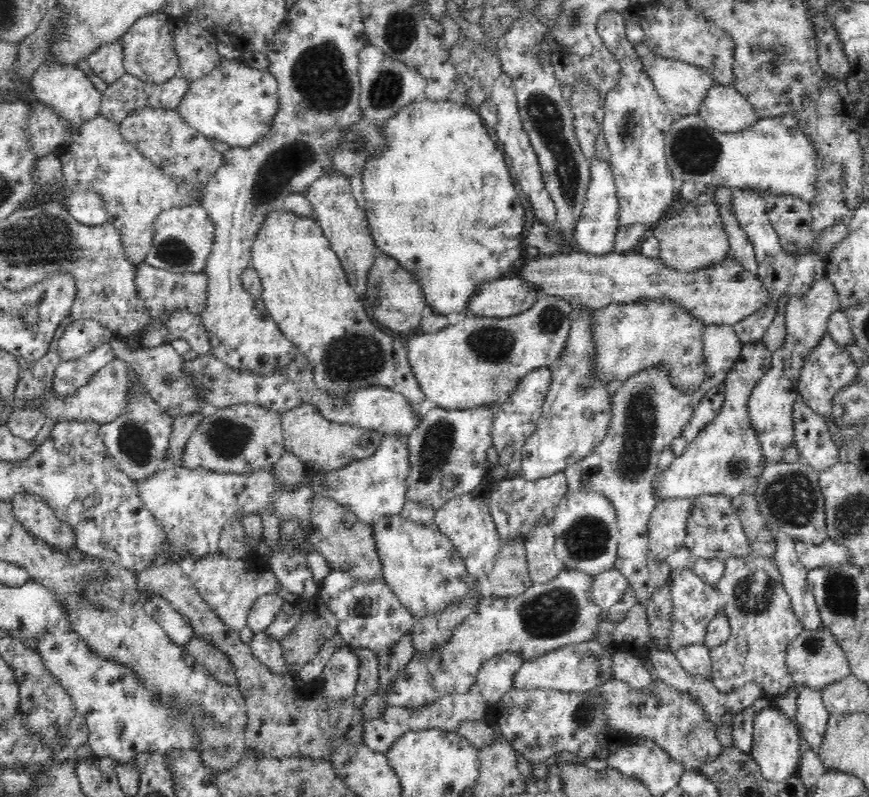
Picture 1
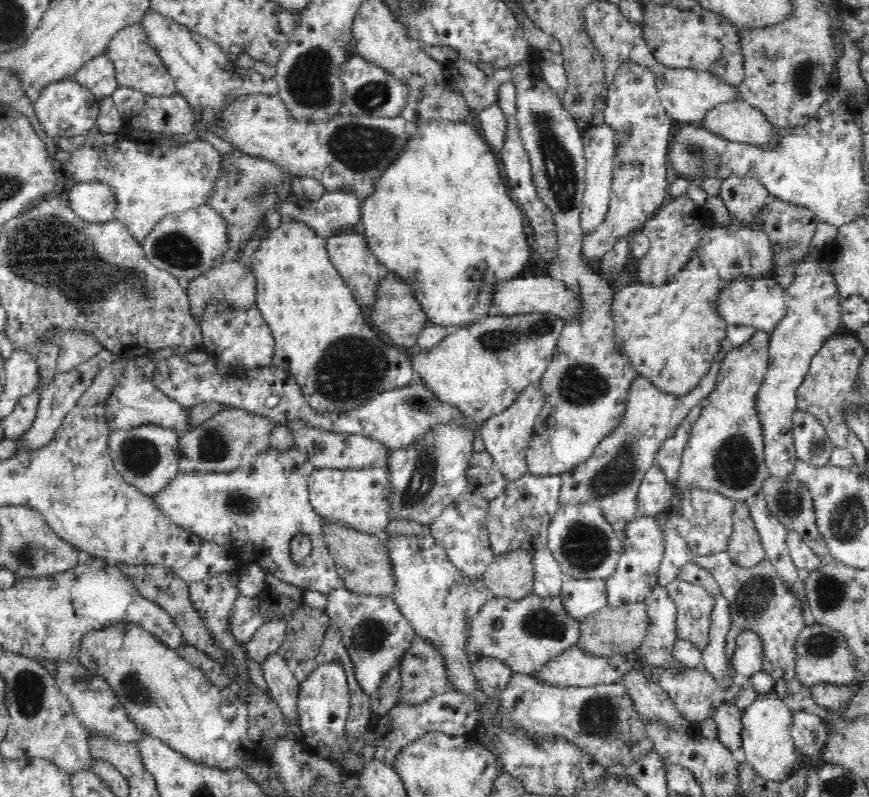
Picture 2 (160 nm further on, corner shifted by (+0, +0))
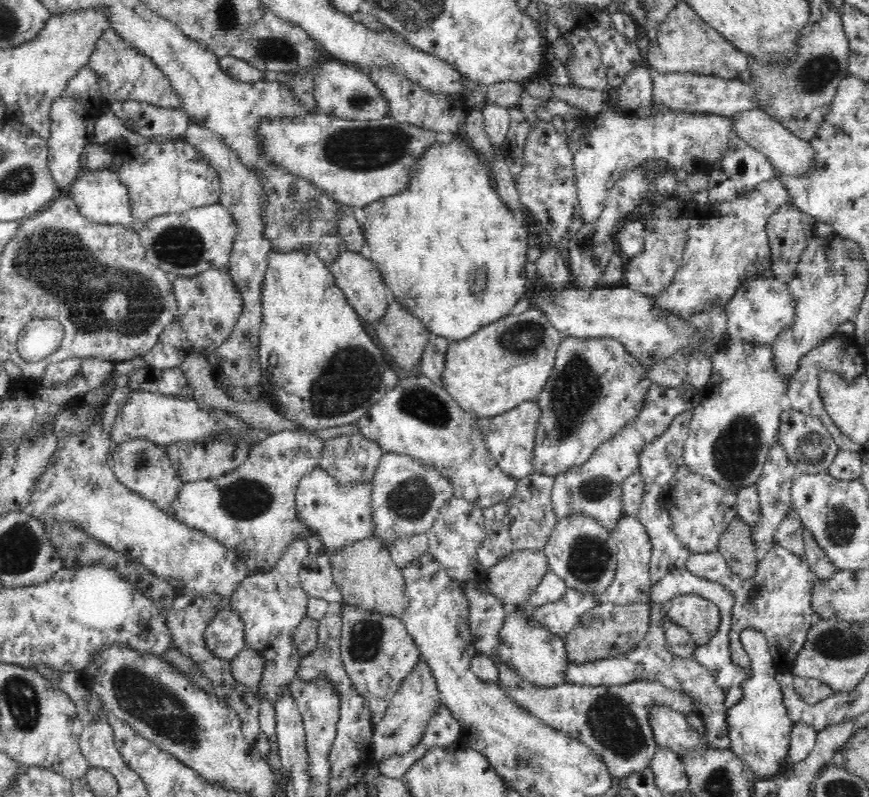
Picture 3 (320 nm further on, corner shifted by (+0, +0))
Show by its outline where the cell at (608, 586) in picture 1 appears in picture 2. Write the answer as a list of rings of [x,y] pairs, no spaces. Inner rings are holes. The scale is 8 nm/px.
[[[581,578],[562,582],[562,595],[566,609],[576,619],[584,619],[608,606],[607,578]]]

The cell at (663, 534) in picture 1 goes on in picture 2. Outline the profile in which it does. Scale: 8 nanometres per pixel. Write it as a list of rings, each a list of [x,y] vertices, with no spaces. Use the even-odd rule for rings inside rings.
[[[639,515],[627,529],[628,538],[624,540],[624,555],[621,555],[612,576],[606,582],[608,604],[614,608],[635,602],[644,602],[650,591],[658,584],[658,572],[664,550],[666,550],[666,532],[664,526],[656,520],[656,515]]]

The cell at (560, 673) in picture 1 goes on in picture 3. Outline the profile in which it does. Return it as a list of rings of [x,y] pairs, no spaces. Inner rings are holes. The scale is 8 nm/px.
[[[650,600],[649,629],[644,640],[620,656],[612,658],[594,659],[586,662],[569,662],[563,670],[563,680],[566,683],[580,686],[618,686],[622,683],[632,682],[634,679],[644,678],[651,681],[660,681],[666,686],[674,687],[678,691],[690,693],[700,708],[696,714],[704,719],[707,727],[707,741],[710,746],[718,749],[730,749],[731,739],[729,730],[728,710],[726,708],[725,689],[720,688],[713,676],[693,656],[680,658],[672,653],[666,640],[664,626],[669,616],[662,603]]]

